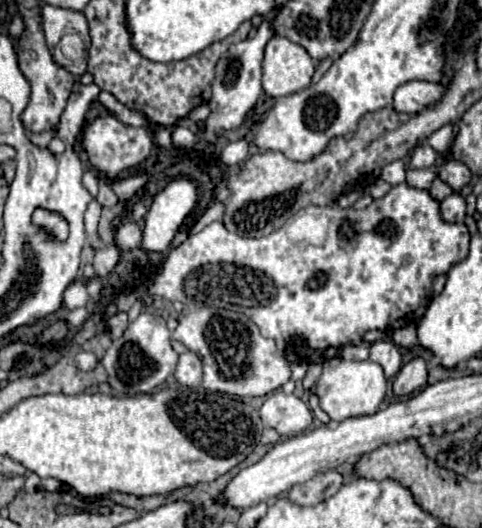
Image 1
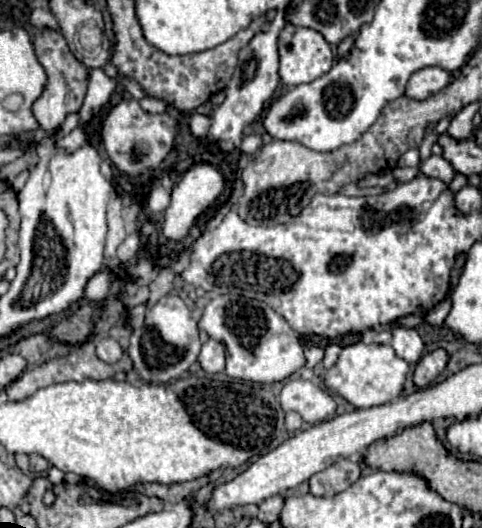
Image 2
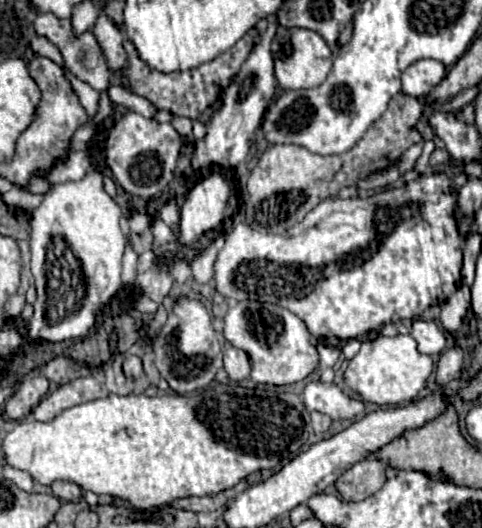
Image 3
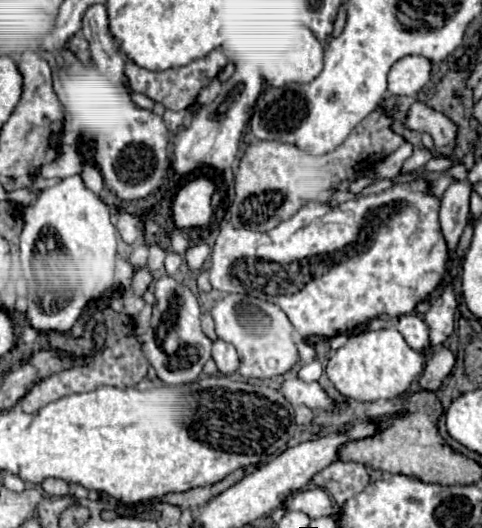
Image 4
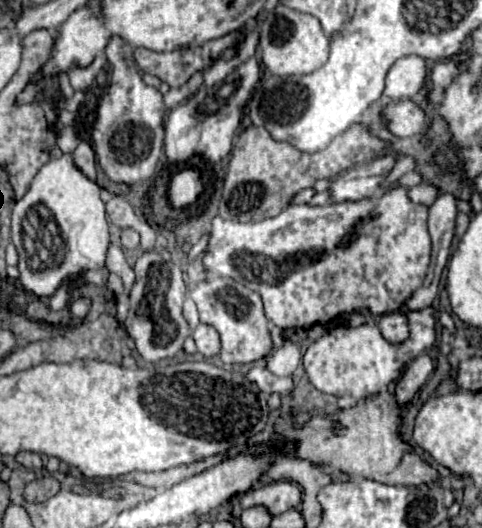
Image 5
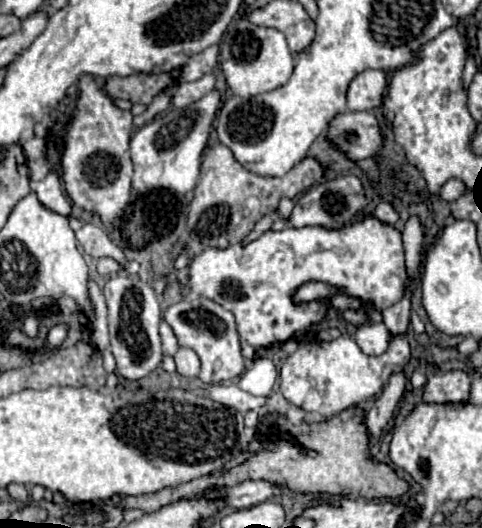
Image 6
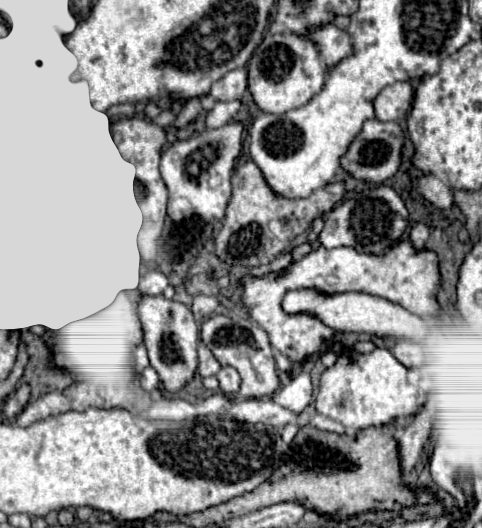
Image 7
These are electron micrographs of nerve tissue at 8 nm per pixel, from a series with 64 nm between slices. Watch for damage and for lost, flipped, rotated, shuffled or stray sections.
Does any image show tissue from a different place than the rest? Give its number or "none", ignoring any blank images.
none

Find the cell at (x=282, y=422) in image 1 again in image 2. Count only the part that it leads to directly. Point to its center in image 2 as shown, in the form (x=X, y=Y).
(x=313, y=404)

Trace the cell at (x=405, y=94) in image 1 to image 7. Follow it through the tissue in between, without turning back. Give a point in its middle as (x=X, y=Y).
(x=393, y=104)

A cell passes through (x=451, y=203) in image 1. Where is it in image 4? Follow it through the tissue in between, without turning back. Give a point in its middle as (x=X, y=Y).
(x=454, y=213)

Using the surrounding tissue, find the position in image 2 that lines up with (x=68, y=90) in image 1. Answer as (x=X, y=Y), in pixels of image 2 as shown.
(x=87, y=81)

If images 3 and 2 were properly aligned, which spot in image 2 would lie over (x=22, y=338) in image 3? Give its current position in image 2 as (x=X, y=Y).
(x=1, y=311)

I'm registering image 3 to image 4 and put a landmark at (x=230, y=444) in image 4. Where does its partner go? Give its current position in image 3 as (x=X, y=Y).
(x=243, y=448)

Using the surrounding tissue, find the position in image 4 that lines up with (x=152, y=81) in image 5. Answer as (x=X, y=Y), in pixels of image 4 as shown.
(x=150, y=101)

